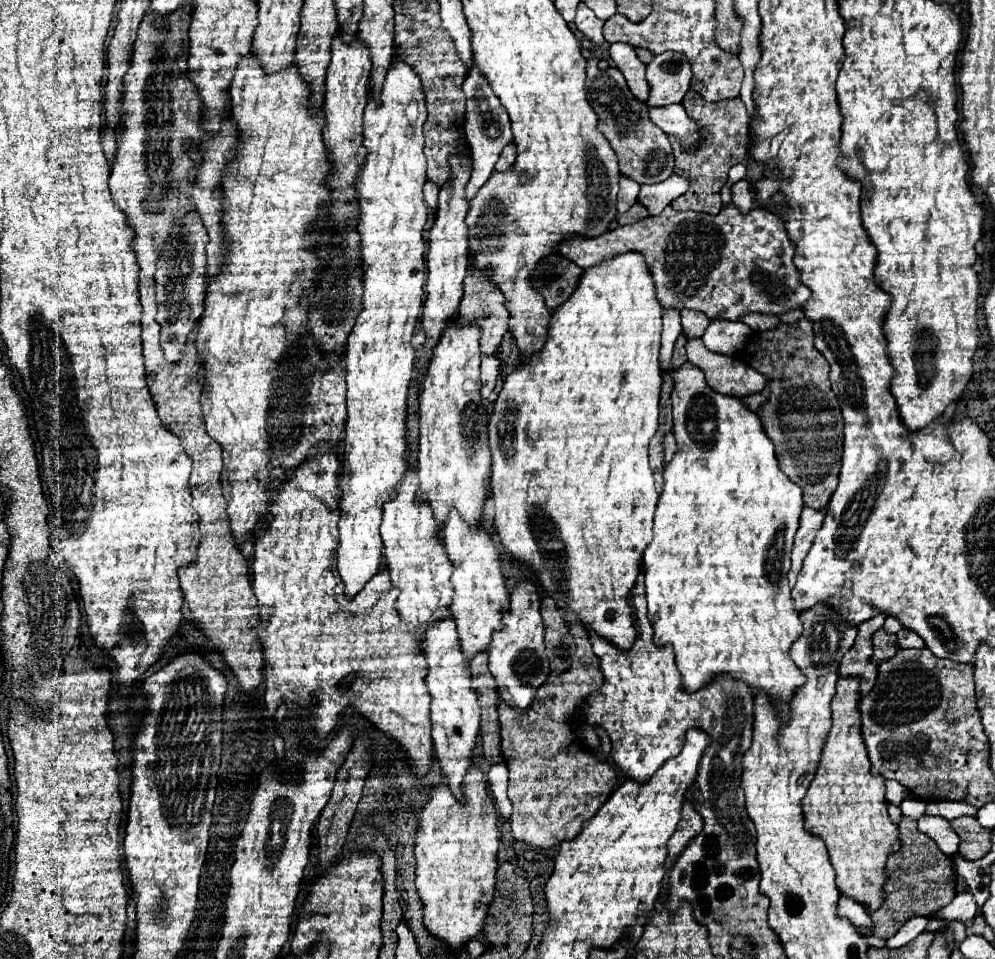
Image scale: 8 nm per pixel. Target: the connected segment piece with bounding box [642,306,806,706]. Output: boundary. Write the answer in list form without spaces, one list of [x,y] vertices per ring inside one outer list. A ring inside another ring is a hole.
[[[674,306],[666,308],[659,360],[662,372],[671,372],[674,376],[670,398],[676,454],[662,472],[664,490],[656,506],[654,538],[644,550],[642,560],[646,568],[646,598],[648,616],[654,626],[654,642],[674,646],[676,666],[684,676],[682,684],[686,690],[698,690],[710,682],[714,674],[730,672],[734,678],[742,678],[752,690],[766,690],[776,698],[776,706],[786,706],[794,690],[806,682],[804,674],[788,656],[790,644],[802,634],[802,622],[794,610],[786,578],[792,540],[804,508],[802,490],[782,474],[774,444],[762,430],[762,418],[746,410],[742,398],[712,390],[702,370],[688,361],[680,368],[672,368],[672,348],[680,332],[680,310]]]

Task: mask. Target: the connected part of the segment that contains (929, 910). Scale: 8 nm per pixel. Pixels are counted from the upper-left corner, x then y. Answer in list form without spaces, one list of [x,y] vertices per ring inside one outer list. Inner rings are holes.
[[[902,816],[898,824],[900,832],[900,850],[892,852],[886,860],[886,884],[884,884],[884,900],[878,910],[868,910],[874,926],[870,928],[872,936],[876,938],[890,938],[896,934],[896,930],[912,916],[926,916],[932,918],[936,912],[950,904],[956,896],[956,876],[952,870],[952,858],[948,858],[932,838],[922,834],[916,828],[916,820]]]

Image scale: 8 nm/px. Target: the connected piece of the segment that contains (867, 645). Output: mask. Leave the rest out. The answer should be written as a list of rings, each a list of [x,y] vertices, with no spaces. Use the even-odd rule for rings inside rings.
[[[878,614],[878,616],[870,618],[870,622],[862,622],[862,626],[858,628],[858,638],[856,638],[854,646],[839,662],[839,677],[850,676],[850,672],[860,674],[860,694],[862,696],[870,694],[870,690],[874,688],[874,682],[876,682],[878,666],[870,662],[870,656],[872,656],[872,640],[870,638],[884,624],[884,620],[886,620],[886,614]]]

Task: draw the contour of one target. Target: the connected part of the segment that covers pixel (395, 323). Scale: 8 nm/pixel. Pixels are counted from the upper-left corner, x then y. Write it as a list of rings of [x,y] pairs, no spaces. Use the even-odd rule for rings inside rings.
[[[396,54],[390,70],[386,74],[380,102],[374,100],[370,90],[368,106],[364,110],[364,148],[366,156],[356,176],[356,192],[360,202],[360,218],[358,218],[358,234],[362,238],[362,310],[358,312],[358,320],[354,330],[350,332],[346,344],[346,404],[348,404],[348,420],[346,420],[346,436],[342,448],[342,500],[340,500],[340,546],[338,546],[338,572],[346,584],[346,596],[354,596],[362,590],[362,586],[378,572],[382,564],[382,538],[380,538],[380,520],[382,520],[382,504],[392,500],[394,488],[400,482],[406,470],[406,394],[412,380],[414,368],[414,348],[410,344],[416,324],[422,312],[424,298],[424,278],[426,278],[426,242],[424,242],[424,226],[428,220],[428,208],[424,202],[422,186],[426,182],[426,156],[424,156],[424,134],[422,126],[426,122],[426,102],[422,94],[422,82],[414,68],[406,64],[402,54]]]

